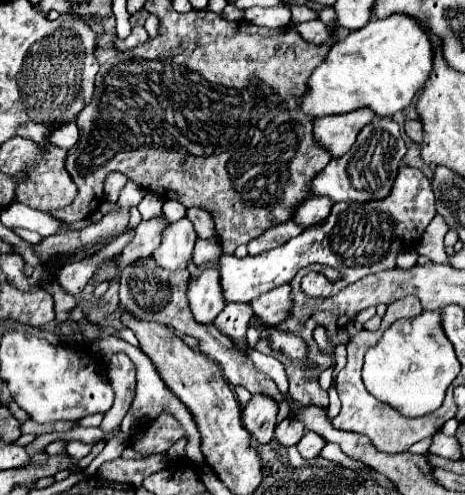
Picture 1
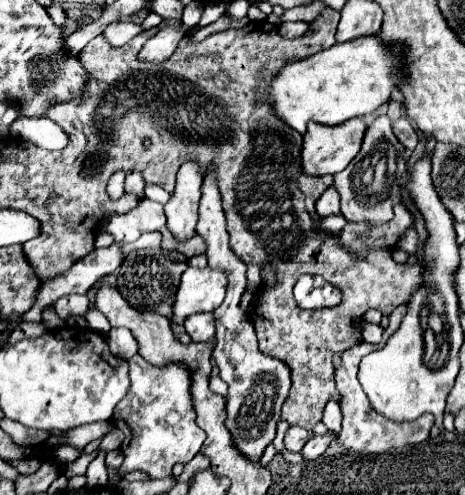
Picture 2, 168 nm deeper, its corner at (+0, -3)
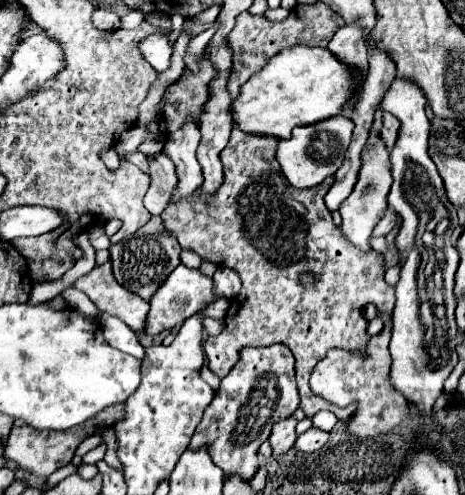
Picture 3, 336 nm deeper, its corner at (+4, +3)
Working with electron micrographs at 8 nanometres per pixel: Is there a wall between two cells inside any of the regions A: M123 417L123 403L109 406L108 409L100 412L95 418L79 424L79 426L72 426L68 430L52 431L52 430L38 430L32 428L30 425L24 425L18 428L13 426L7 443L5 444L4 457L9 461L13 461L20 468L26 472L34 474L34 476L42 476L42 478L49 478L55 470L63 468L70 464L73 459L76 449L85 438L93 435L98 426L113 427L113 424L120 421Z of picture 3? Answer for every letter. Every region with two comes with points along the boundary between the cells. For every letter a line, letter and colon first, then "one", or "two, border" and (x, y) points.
A: one

